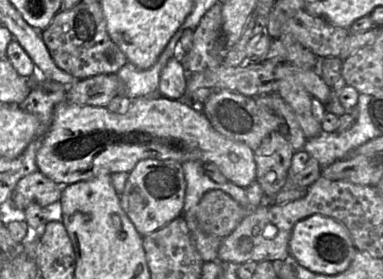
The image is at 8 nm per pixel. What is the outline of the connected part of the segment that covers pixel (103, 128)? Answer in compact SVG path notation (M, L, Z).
M160 93L151 97L141 96L133 99L131 107L128 109L127 112L123 114L110 112L107 107L104 106L78 105L71 103L67 99L65 99L64 101L58 103L55 106L51 126L46 136L44 137L40 148L36 153L36 163L38 170L54 182L62 184L64 186L79 181L90 180L97 175L114 174L118 172L129 173L140 160L149 158L162 160L173 159L179 161L180 163L184 163L189 160L200 161L203 163L212 162L219 167L219 169L228 181L231 181L234 184L243 188L248 187L256 180L256 163L254 161L254 151L249 146L244 143L231 140L220 134L212 126L204 111L198 111L183 102L182 100L171 99L161 95Z

